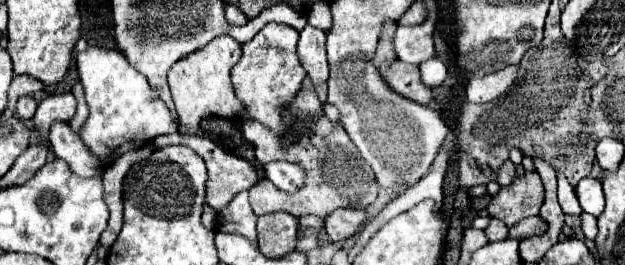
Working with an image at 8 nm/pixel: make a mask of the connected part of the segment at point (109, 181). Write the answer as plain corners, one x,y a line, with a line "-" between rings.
144,146
140,150
130,150
126,154
122,154
120,158
116,158
104,172
102,176
102,184
104,184
104,200
108,204
108,210
110,210
110,220
108,220
108,228
102,232
102,238
100,238
100,244
110,248
114,244
114,240
118,238
118,232
122,228
122,180
126,176
126,170
148,158
150,156
150,148

